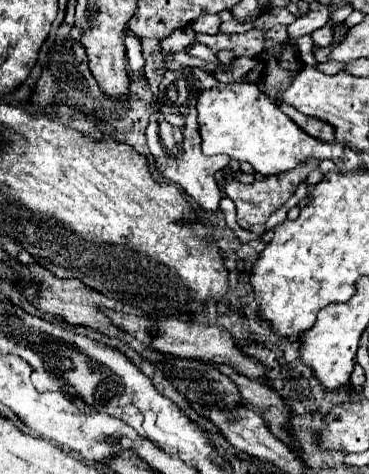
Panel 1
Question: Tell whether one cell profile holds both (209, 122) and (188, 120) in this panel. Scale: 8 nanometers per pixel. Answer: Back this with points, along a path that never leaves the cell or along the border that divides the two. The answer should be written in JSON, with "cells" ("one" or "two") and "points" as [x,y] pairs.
{"cells":"two","points":[[219,84],[211,89],[202,91],[196,103],[199,130],[202,136],[201,148],[204,155],[219,156],[226,154],[231,160]]}

